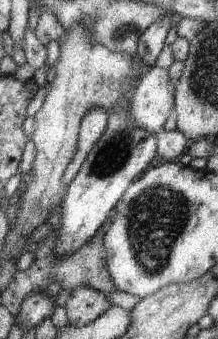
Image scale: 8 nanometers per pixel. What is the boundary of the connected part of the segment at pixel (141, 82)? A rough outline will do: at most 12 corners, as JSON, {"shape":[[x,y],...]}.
{"shape":[[168,68],[137,79],[129,117],[151,135],[164,129],[174,107]]}

